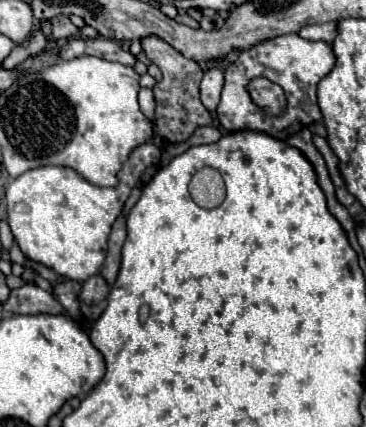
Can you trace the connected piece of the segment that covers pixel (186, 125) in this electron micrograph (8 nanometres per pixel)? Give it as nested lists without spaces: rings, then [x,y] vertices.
[[[145,37],[143,49],[145,49],[145,55],[151,59],[151,63],[155,63],[163,73],[163,79],[153,87],[153,93],[157,99],[157,109],[155,109],[157,135],[169,143],[187,141],[197,127],[213,123],[211,113],[203,107],[199,99],[199,83],[203,79],[203,71],[199,63],[195,63],[193,59],[185,59],[171,45],[167,45],[157,37]]]

